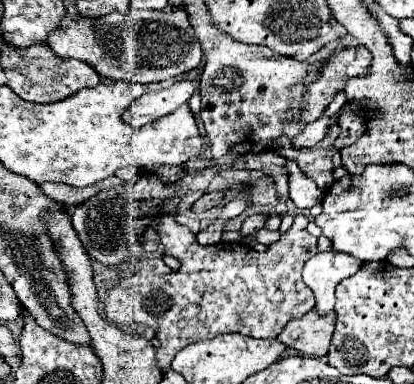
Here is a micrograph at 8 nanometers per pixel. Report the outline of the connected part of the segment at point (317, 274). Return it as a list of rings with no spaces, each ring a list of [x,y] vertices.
[[[327,251],[327,253],[317,253],[313,255],[305,267],[303,267],[303,281],[307,283],[307,287],[315,293],[315,299],[317,299],[317,309],[319,313],[329,313],[335,305],[335,287],[347,279],[349,275],[355,275],[359,271],[359,267],[363,265],[363,261],[347,255],[347,253],[337,253],[337,251]]]

